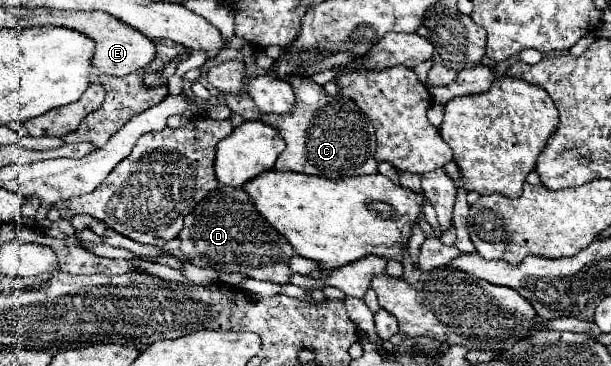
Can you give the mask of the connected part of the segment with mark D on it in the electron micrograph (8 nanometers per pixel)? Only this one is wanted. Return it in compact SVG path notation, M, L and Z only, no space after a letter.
M218 186L212 190L190 216L184 220L184 228L178 236L182 240L180 250L192 260L192 264L202 268L212 268L216 272L240 272L248 278L276 282L276 284L290 284L290 276L294 274L288 266L288 260L296 254L290 242L278 234L254 208L248 194L242 188L230 188L230 186Z

